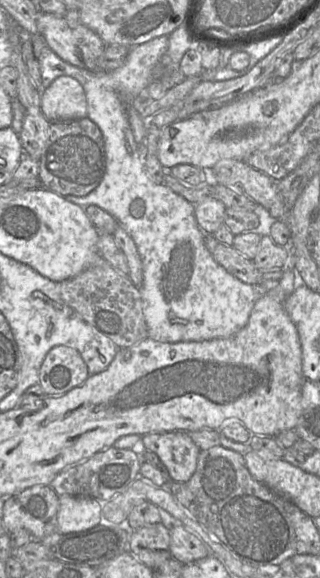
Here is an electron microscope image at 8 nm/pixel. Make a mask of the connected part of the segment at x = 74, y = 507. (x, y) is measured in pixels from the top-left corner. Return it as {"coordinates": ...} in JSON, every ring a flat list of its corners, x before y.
{"coordinates":[[59,496,57,532,83,532,102,521,102,503,93,498]]}

